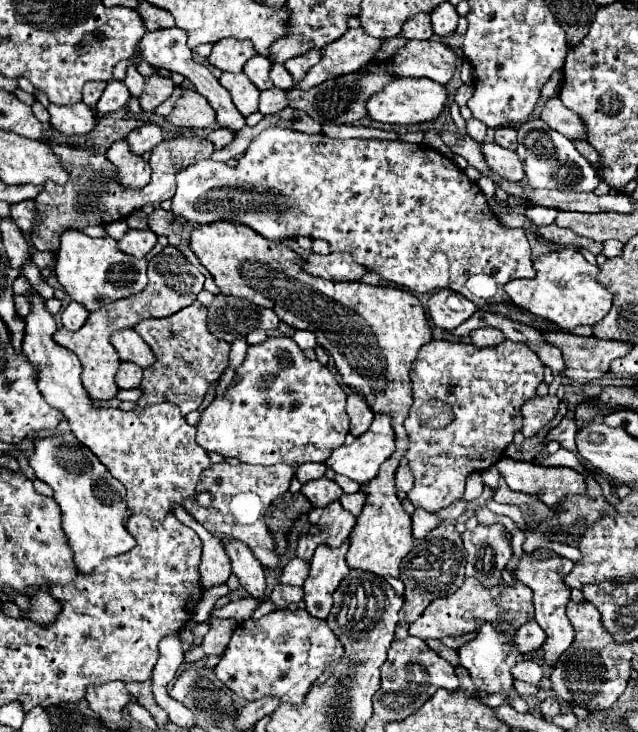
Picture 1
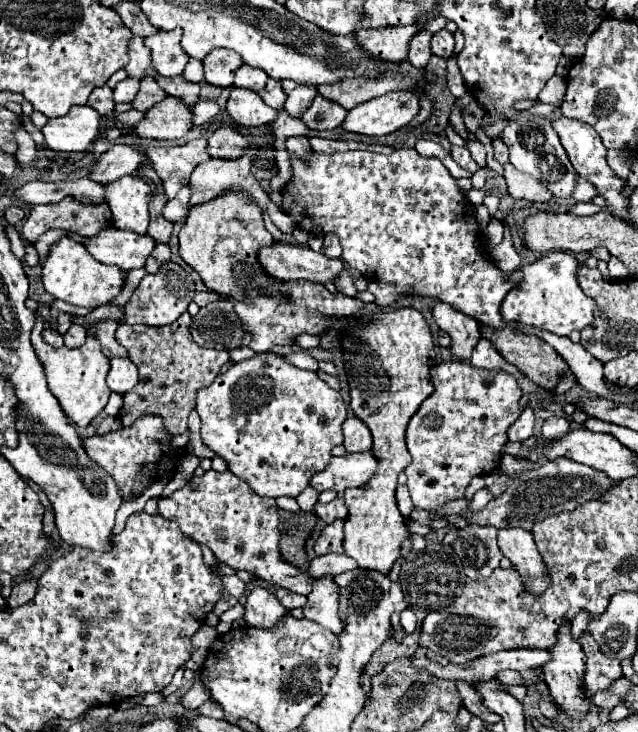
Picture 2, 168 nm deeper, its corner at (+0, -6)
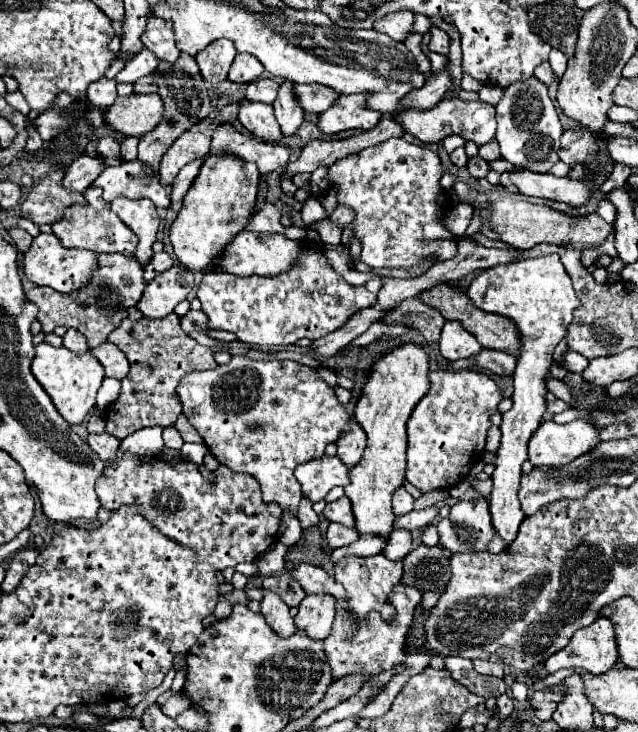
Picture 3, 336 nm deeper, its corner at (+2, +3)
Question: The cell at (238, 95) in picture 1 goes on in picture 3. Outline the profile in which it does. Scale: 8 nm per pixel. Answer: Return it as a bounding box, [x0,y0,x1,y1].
[240,102,282,142]

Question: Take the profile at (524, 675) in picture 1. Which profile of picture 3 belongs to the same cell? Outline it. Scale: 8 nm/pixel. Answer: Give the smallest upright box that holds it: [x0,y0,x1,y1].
[474,660,504,678]

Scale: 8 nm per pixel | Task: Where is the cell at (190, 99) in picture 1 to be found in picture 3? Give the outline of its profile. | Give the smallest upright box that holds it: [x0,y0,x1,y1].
[106,94,162,136]

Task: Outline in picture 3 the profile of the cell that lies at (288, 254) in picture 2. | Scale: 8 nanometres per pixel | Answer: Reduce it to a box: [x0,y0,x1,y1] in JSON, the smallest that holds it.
[218,232,302,276]

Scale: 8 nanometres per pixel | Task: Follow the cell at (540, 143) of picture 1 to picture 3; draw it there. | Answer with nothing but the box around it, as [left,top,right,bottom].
[496,78,564,172]

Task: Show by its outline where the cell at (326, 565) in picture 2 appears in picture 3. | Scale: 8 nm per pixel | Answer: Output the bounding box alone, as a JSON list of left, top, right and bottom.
[332,534,388,562]

